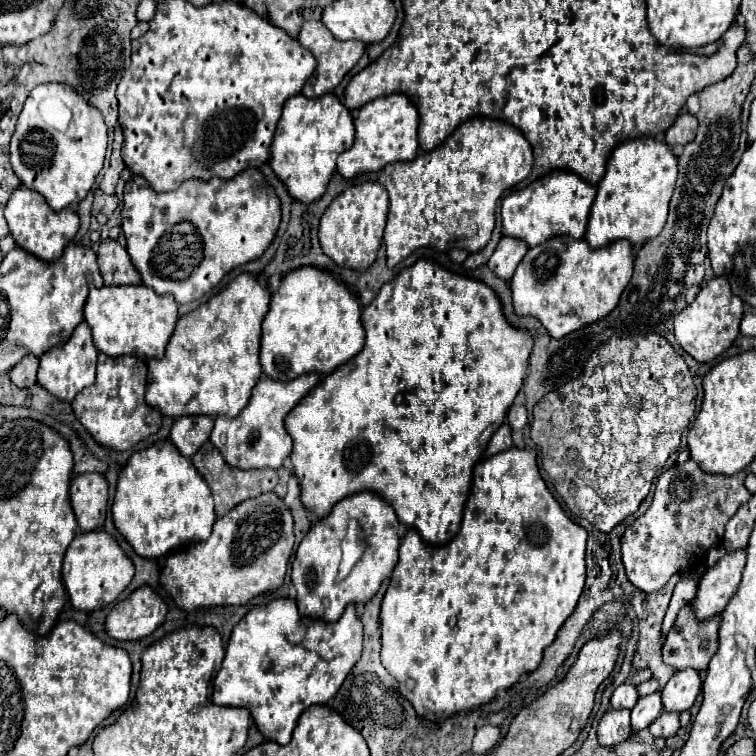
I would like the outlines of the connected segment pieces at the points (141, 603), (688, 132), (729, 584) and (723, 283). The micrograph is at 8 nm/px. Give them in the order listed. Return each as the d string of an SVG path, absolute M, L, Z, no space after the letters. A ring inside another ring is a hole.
M140 586L126 600L118 602L106 616L104 630L110 638L128 642L152 634L166 618L164 600L150 588Z
M682 112L682 114L678 114L676 122L666 130L664 142L666 142L670 148L674 148L674 146L684 146L684 144L688 144L688 142L694 140L696 128L698 128L696 116L692 116L690 112Z
M746 550L728 552L718 560L716 566L706 570L698 586L698 594L692 600L696 616L700 620L712 618L714 614L720 614L724 610L724 604L728 604L732 592L736 592L736 584L740 584L740 576L744 572L744 560Z
M714 276L712 280L702 284L702 290L694 298L694 302L688 304L676 316L674 320L676 340L684 348L684 352L690 354L696 362L712 362L716 356L728 350L734 338L738 336L742 310L744 310L744 304L738 296L732 294L728 280L722 276Z

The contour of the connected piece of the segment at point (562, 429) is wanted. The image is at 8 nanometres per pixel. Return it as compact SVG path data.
M610 336L592 352L576 380L550 392L536 404L530 438L542 450L544 472L570 512L588 520L600 532L610 532L638 510L664 462L680 446L680 436L694 414L694 398L696 386L692 374L684 358L664 336Z

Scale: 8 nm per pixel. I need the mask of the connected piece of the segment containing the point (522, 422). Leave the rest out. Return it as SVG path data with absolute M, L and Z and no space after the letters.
M512 406L508 410L508 424L512 426L512 430L522 430L528 422L528 414L524 406Z

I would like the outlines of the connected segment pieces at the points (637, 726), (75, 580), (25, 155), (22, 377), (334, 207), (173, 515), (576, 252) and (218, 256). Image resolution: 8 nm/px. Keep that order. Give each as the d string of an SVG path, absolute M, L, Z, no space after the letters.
M660 692L648 694L648 696L640 696L636 706L632 708L632 730L644 730L646 726L650 726L652 720L658 718L658 714L662 712L662 700L660 700Z
M104 530L80 532L68 546L62 564L62 582L68 592L70 604L82 612L94 612L112 604L132 582L134 566L118 542Z
M64 84L36 86L18 118L10 142L10 162L30 190L40 192L52 210L80 204L104 166L108 146L102 114Z
M28 354L8 374L18 388L30 388L36 384L36 372L38 372L38 358Z
M364 182L344 190L326 208L320 220L320 244L326 256L330 256L338 266L364 272L376 260L376 254L384 242L384 226L388 214L388 192L376 182Z
M162 440L148 450L132 454L128 464L120 470L112 518L116 530L138 556L160 558L174 548L202 542L210 536L214 524L214 498L190 460L180 456L170 440Z
M550 238L546 244L536 246L526 252L524 260L518 264L516 274L510 280L512 290L512 304L514 312L518 316L534 316L542 322L542 326L548 330L552 338L562 338L582 326L588 326L604 316L608 316L624 292L626 284L632 278L632 246L628 240L612 242L604 248L590 250L586 240L574 240L574 238Z
M256 168L240 172L234 180L188 180L180 188L162 194L156 194L142 176L134 176L134 180L124 188L122 230L132 264L146 286L154 288L158 294L172 294L178 304L202 298L222 280L224 274L240 264L260 258L274 240L278 224L280 202L274 190L266 184L262 172Z

